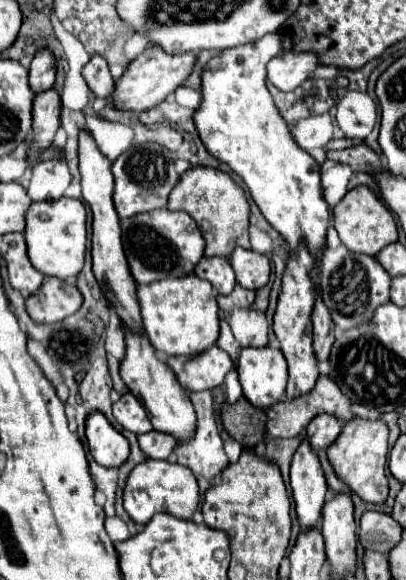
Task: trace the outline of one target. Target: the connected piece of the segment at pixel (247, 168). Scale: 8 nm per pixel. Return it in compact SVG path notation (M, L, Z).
M267 33L259 41L225 49L217 57L213 57L203 71L203 103L195 111L193 119L207 151L215 159L227 163L245 181L263 217L289 241L291 249L295 249L299 241L307 241L311 253L315 255L317 249L325 243L325 233L329 227L329 207L321 197L321 175L315 159L293 141L287 123L283 121L265 87L265 67L279 53L283 53L283 41L279 33Z

